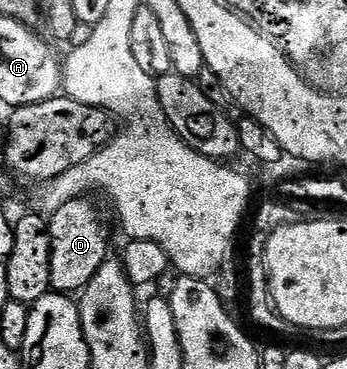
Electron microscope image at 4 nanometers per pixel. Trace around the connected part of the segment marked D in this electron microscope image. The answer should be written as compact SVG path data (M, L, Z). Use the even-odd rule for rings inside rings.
M81 197L66 201L66 205L62 205L62 209L58 209L58 213L48 219L52 238L50 281L53 292L83 292L85 285L98 273L100 266L110 258L108 231L104 228L104 219L90 200L91 198Z

